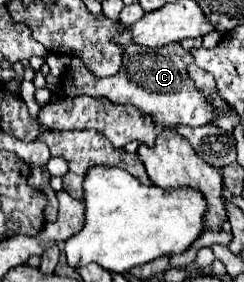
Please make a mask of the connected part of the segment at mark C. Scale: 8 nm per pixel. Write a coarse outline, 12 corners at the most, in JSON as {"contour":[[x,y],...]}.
{"contour":[[128,30],[116,76],[80,58],[66,96],[134,104],[160,128],[214,124],[180,44],[144,48]]}

